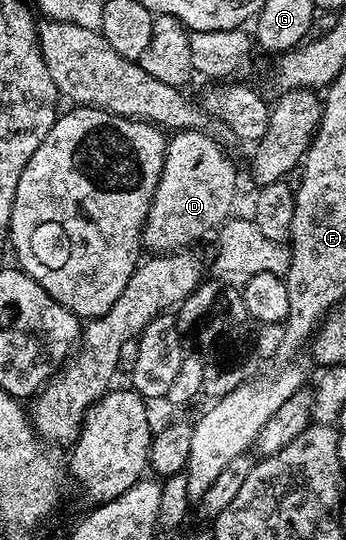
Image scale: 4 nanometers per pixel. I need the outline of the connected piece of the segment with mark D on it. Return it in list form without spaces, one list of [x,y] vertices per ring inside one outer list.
[[[182,130],[168,138],[162,176],[144,221],[145,251],[158,255],[183,250],[228,221],[236,198],[236,166],[227,153],[211,133],[202,130]]]

